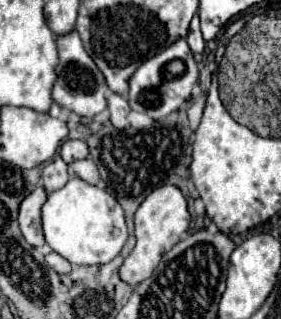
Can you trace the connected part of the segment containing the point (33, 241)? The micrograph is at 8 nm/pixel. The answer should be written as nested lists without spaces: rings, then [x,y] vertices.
[[[37,186],[31,194],[27,194],[27,198],[23,198],[19,206],[19,226],[25,240],[31,246],[45,244],[41,230],[41,206],[45,200],[47,200],[47,192],[43,190],[43,186]]]

